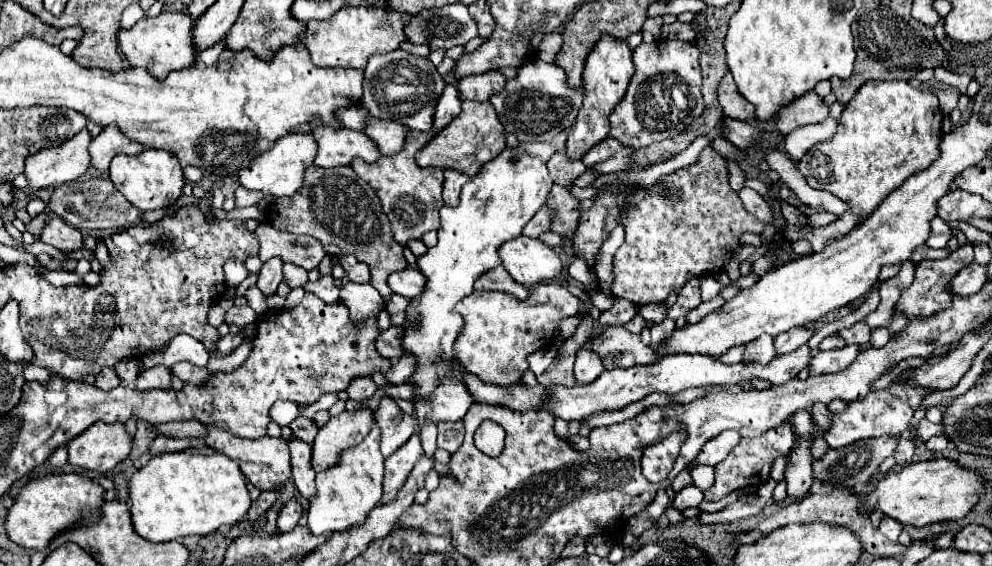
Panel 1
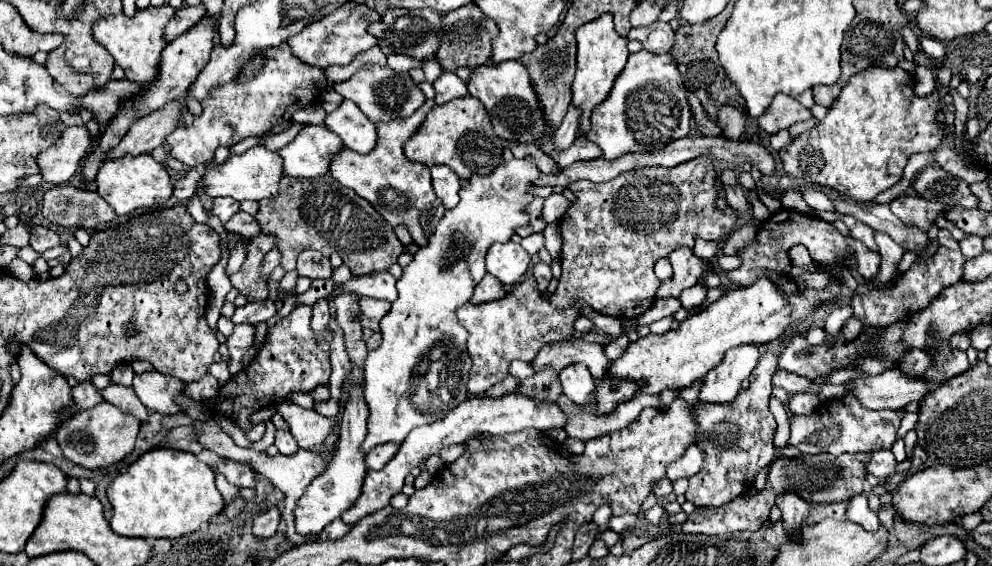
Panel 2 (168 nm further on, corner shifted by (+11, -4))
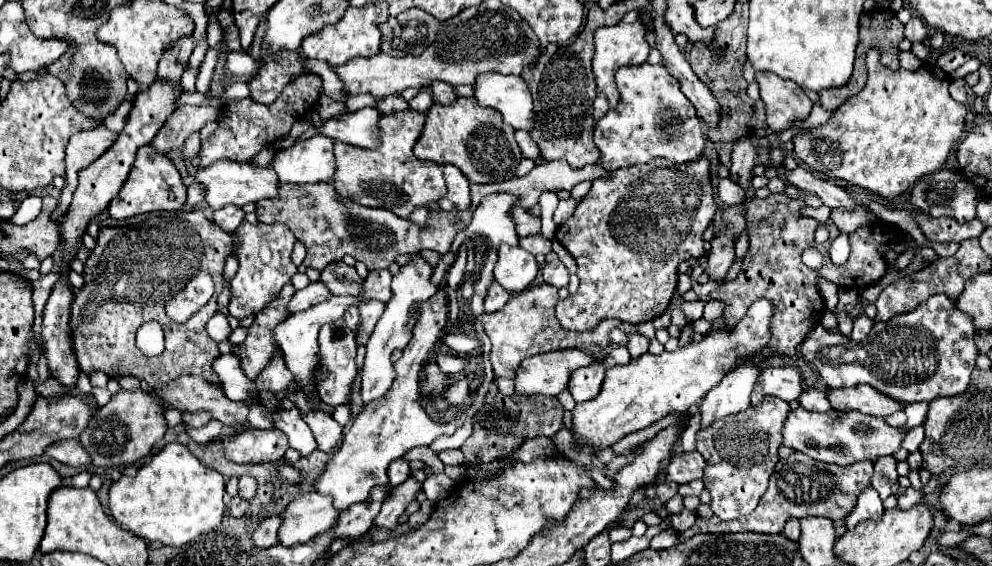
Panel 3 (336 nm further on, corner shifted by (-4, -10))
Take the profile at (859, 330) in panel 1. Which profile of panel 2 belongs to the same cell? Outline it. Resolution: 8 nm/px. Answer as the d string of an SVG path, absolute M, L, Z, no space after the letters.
M940 229L938 231L938 251L922 261L916 261L906 273L902 273L898 277L898 281L894 283L894 287L890 287L886 293L868 293L868 295L854 295L852 297L852 309L854 315L868 327L876 327L876 329L884 329L892 323L898 323L902 319L906 319L908 315L922 311L924 307L930 305L930 301L934 297L940 295L942 289L946 289L948 285L958 283L962 279L962 265L964 265L964 255L960 253L958 241L950 235L948 229Z

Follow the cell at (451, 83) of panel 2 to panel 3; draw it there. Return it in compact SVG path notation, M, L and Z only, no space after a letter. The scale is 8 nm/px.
M431 81L431 83L427 83L427 87L429 87L431 97L433 97L435 103L447 105L447 103L451 103L457 97L455 91L453 91L453 87L451 85L443 85L441 81Z

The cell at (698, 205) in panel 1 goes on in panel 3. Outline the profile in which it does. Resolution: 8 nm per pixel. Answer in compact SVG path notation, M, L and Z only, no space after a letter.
M707 157L671 167L667 167L663 159L653 159L643 165L617 169L607 179L595 179L575 213L555 231L557 241L573 255L581 281L577 293L559 299L555 305L555 317L561 327L567 331L591 331L603 319L619 319L637 325L659 317L669 307L675 293L679 263L703 255L703 247L699 247L703 245L701 235L717 209L719 205L713 195Z

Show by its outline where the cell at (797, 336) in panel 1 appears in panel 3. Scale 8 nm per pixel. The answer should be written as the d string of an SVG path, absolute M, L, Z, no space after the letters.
M765 397L759 407L749 407L747 411L723 421L715 421L707 429L697 433L697 451L707 461L703 483L711 491L711 509L723 521L733 521L755 511L759 499L767 491L771 469L779 461L777 449L781 445L779 429L789 413L789 405L779 397Z

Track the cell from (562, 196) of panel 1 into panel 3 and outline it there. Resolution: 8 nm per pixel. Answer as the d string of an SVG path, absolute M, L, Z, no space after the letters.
M513 207L511 209L511 219L515 221L515 231L519 237L527 237L527 235L537 235L541 231L541 221L537 217L531 217L527 213L527 209L523 207Z

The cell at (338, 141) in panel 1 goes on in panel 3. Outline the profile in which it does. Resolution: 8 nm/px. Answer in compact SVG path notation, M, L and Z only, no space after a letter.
M315 135L275 153L271 167L281 183L331 181L335 173L333 139Z

